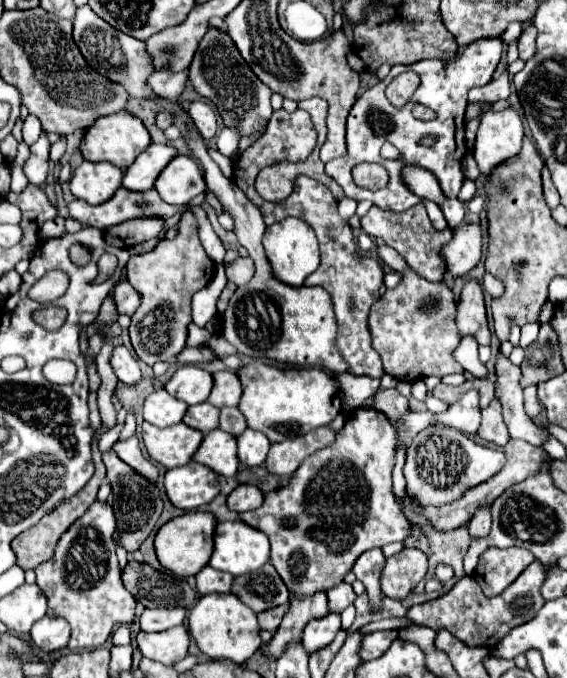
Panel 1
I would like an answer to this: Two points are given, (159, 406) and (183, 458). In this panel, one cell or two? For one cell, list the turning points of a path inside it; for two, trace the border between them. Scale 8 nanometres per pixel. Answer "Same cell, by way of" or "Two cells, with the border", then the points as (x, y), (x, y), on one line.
Two cells, with the border (145, 421), (162, 429), (183, 421)

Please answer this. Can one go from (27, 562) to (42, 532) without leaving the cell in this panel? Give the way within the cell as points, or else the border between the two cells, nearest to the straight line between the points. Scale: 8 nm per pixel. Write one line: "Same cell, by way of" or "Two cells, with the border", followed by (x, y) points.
Same cell, by way of (36, 549)

